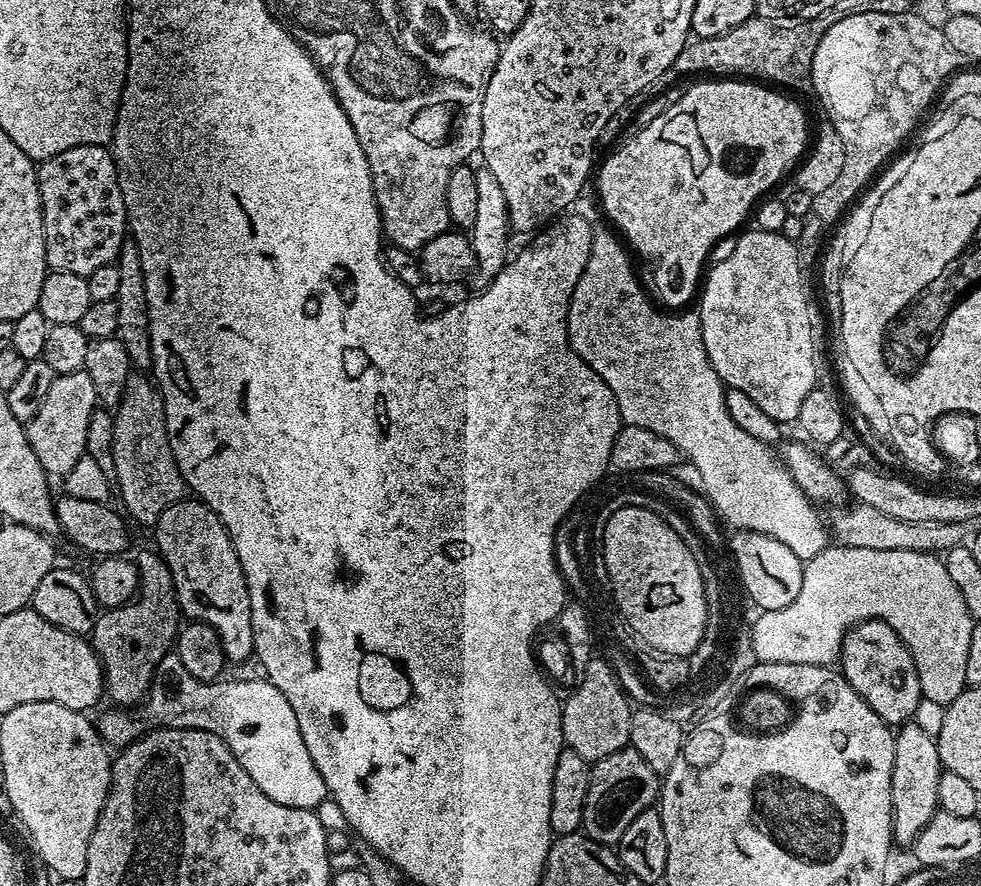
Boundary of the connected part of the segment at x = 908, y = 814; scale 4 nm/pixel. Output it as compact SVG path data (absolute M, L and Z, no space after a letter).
M905 722L895 729L894 770L890 782L892 839L897 845L911 845L917 834L938 810L938 780L942 771L933 733L917 722Z

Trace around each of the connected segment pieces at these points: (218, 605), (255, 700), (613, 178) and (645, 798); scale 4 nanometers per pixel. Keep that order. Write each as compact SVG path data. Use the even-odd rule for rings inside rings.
M191 499L169 504L157 518L155 547L172 575L179 611L183 615L185 612L189 621L210 624L220 635L224 655L229 661L244 660L254 652L250 598L244 571L224 523L199 499Z
M175 652L155 663L148 702L161 727L201 728L214 733L267 797L280 805L315 809L328 798L327 788L314 766L289 700L266 678L226 682L194 678Z
M744 78L701 80L704 80L701 84L686 89L677 98L676 104L667 105L663 109L666 118L664 118L664 126L660 126L662 128L660 138L658 138L658 124L649 119L643 125L646 134L637 131L629 135L627 139L630 146L621 143L611 153L613 156L598 168L601 200L599 203L602 205L603 215L632 239L634 247L641 248L652 259L652 264L656 267L656 292L672 310L683 309L687 305L684 303L692 295L692 299L697 295L712 247L723 236L731 237L747 216L749 219L750 213L761 197L771 193L768 191L788 171L789 175L801 163L810 144L810 124L808 128L808 120L804 117L803 110L791 100L793 99L791 95L775 87L765 86L760 82L749 82ZM634 144L670 144L670 146L652 146L658 150L652 150L652 156L648 150L648 158L644 156L640 160L642 164L634 164Z
M631 746L620 748L614 754L595 761L590 771L592 777L586 794L583 835L599 844L619 845L630 822L657 803L662 787L661 777L650 770L646 758L642 758L642 754L638 754L638 750Z

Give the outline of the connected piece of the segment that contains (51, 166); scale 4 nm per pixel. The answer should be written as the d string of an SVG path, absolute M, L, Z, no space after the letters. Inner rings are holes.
M71 148L51 153L35 165L36 204L40 207L40 225L44 227L44 255L51 263L53 260L53 265L83 270L116 247L118 176L104 156L107 155L103 151L94 148Z

